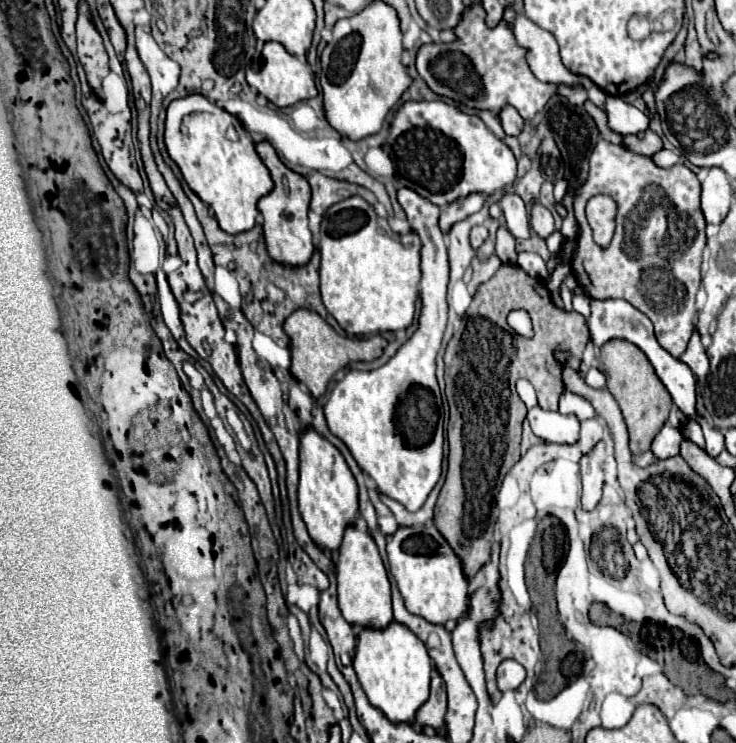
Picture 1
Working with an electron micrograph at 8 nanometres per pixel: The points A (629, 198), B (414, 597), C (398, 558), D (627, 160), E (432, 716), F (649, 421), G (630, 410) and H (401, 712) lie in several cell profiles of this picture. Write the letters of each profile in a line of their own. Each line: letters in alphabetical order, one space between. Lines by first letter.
A D
B C
E
F G
H

